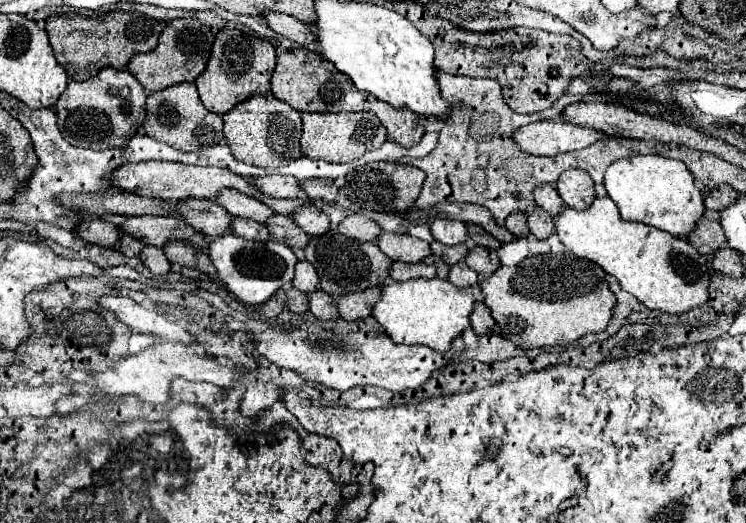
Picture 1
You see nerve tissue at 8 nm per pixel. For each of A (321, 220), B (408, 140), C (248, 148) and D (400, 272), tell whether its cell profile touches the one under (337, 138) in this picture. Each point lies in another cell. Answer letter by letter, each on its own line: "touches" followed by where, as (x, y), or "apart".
A: apart
B: touches (379, 121)
C: touches (301, 134)
D: apart

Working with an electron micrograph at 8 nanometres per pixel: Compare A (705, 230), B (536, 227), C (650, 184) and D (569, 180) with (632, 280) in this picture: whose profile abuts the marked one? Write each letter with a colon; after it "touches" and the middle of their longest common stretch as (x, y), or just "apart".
A: touches (694, 247)
B: touches (555, 225)
C: touches (642, 222)
D: touches (580, 210)

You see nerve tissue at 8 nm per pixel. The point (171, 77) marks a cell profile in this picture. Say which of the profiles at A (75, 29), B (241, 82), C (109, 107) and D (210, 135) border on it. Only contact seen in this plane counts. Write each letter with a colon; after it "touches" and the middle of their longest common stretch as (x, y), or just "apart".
A: touches (147, 52)
B: touches (209, 57)
C: touches (137, 80)
D: touches (171, 86)

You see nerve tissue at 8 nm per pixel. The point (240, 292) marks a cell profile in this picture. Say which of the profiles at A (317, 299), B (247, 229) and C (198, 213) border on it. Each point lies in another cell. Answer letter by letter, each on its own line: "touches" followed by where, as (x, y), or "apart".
A: apart
B: touches (250, 239)
C: touches (222, 235)

